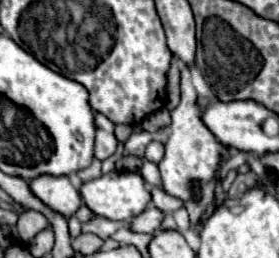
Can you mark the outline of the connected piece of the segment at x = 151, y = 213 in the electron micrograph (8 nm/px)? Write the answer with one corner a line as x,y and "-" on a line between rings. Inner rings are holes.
149,205
141,215
131,219
131,229
139,233
155,233
155,229
161,227
163,217
165,213
161,209
157,209
155,205

